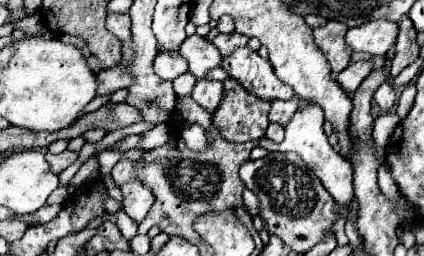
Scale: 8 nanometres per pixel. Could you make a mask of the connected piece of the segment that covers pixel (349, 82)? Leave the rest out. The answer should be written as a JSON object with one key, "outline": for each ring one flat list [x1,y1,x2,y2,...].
{"outline":[[358,61,358,63,350,63,340,75,338,75,338,83,346,93,352,93,358,89,358,85,362,83,362,79,372,71,374,63,372,61]]}

